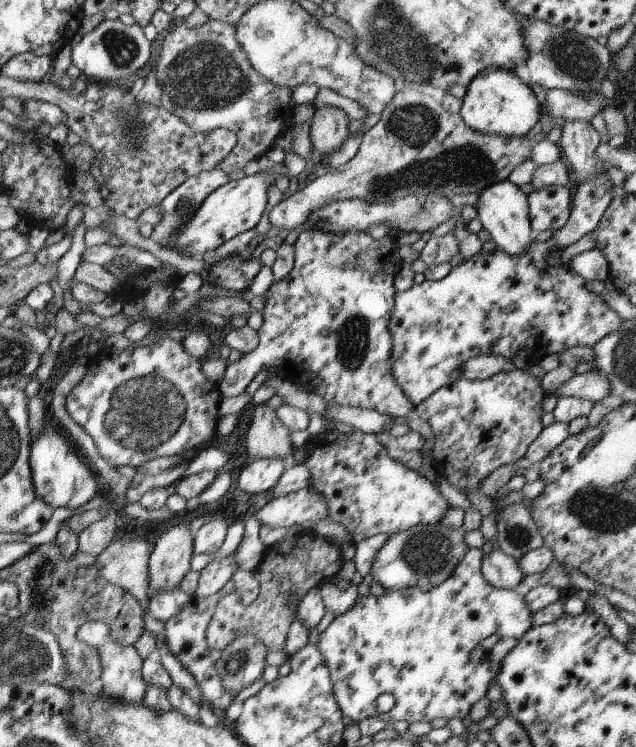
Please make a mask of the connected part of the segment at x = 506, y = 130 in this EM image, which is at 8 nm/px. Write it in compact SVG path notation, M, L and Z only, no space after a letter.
M486 69L474 77L461 100L458 116L467 129L483 135L522 138L533 128L540 114L540 101L513 71Z

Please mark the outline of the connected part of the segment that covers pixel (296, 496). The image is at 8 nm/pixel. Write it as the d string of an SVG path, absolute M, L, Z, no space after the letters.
M311 486L283 497L275 497L255 514L260 526L269 526L273 529L306 526L330 520L323 496Z

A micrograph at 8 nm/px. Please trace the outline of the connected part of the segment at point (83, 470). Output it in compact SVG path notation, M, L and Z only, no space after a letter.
M51 416L44 420L43 430L30 442L28 468L34 494L53 510L58 507L73 510L82 505L89 505L90 500L96 496L96 476L90 473L89 466L85 466L75 456L67 440L51 427L50 420Z

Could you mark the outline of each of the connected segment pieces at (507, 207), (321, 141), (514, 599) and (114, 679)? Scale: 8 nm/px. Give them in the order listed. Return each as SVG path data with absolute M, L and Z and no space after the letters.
M506 179L486 187L473 207L477 211L476 218L479 219L482 229L489 233L498 250L506 256L519 257L529 249L534 238L528 218L528 203L517 184Z
M322 106L315 109L314 116L310 121L309 139L312 148L320 155L319 164L321 164L321 159L325 159L332 154L332 151L339 149L342 142L346 140L348 136L348 122L348 116L339 108L326 108Z
M469 547L462 555L459 563L454 567L452 574L443 582L433 584L427 591L421 591L416 587L408 587L395 591L387 591L383 596L358 596L356 604L349 608L345 613L335 615L331 623L325 630L319 632L319 640L317 640L317 648L321 657L324 659L325 665L330 673L332 683L332 696L338 705L342 716L350 718L353 723L358 724L360 721L370 717L377 717L375 699L383 693L389 693L395 699L395 708L391 709L392 716L397 721L403 721L408 724L413 722L431 722L436 718L450 720L456 717L463 719L468 714L477 700L480 700L486 694L489 682L496 678L501 660L505 654L517 645L517 642L523 637L523 634L532 626L531 613L525 605L523 597L513 589L497 589L490 586L481 575L480 563L482 553L480 549Z
M88 621L80 628L77 628L76 638L85 645L93 648L100 659L100 680L101 692L110 699L122 699L131 703L141 703L146 684L142 680L141 668L142 660L137 656L137 652L132 645L121 645L117 643L109 626L102 621Z

